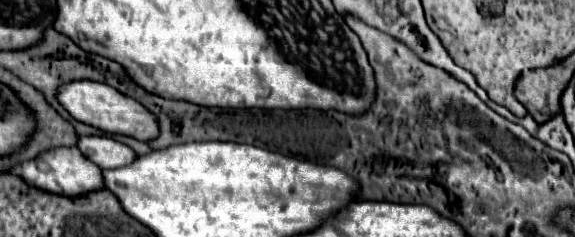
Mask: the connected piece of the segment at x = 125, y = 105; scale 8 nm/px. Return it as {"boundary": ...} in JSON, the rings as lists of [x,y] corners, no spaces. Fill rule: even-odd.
{"boundary":[[[90,80],[70,82],[60,88],[58,100],[72,114],[72,118],[76,118],[78,122],[90,124],[102,132],[130,136],[130,138],[136,138],[142,142],[150,142],[152,138],[156,138],[156,118],[152,118],[152,112],[148,112],[134,98],[128,98],[128,96],[120,94],[118,90],[112,90],[112,86],[108,86],[108,84],[90,82]]]}

